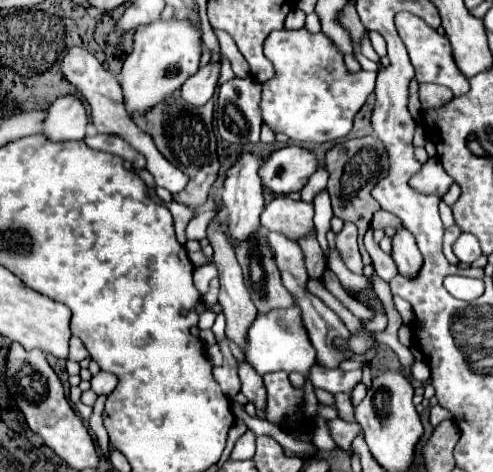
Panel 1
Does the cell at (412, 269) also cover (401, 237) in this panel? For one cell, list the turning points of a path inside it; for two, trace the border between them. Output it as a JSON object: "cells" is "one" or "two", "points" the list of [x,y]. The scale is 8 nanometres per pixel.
{"cells":"one","points":[[413,267]]}

